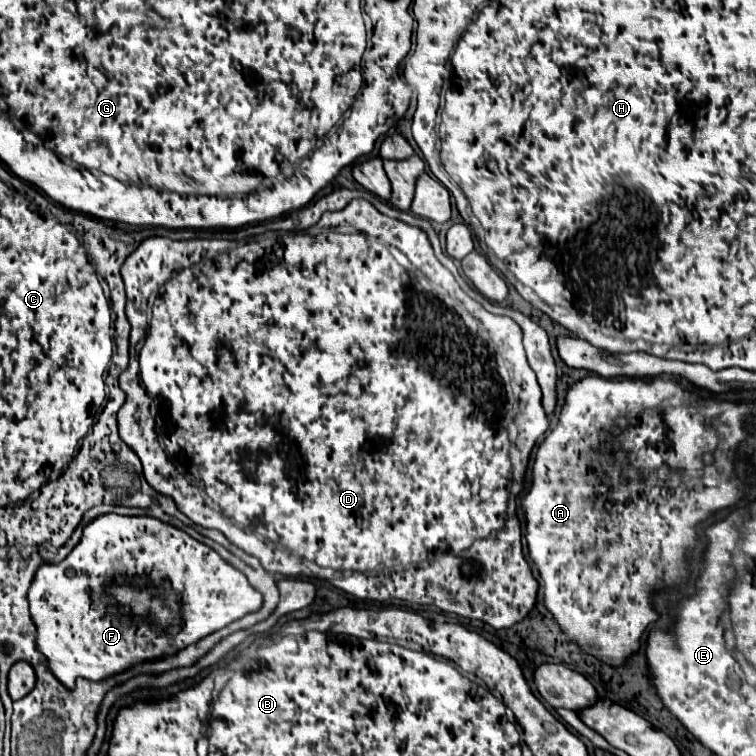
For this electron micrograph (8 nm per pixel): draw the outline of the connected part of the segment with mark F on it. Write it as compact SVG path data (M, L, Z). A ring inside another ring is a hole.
M115 514L97 516L89 522L83 528L81 542L65 560L59 564L41 564L29 586L27 600L37 630L37 650L43 654L47 670L67 690L75 688L77 678L101 682L135 664L173 656L263 606L261 592L257 592L237 568L187 532L153 516ZM121 574L147 576L149 580L123 578L113 586ZM161 578L171 582L173 588L165 582L153 584ZM107 586L111 586L109 594L113 594L113 602L105 592ZM179 600L181 618L175 626L177 616L169 602L179 604ZM115 608L127 608L125 614L131 620L147 618L147 624L145 620L139 624L129 622Z

